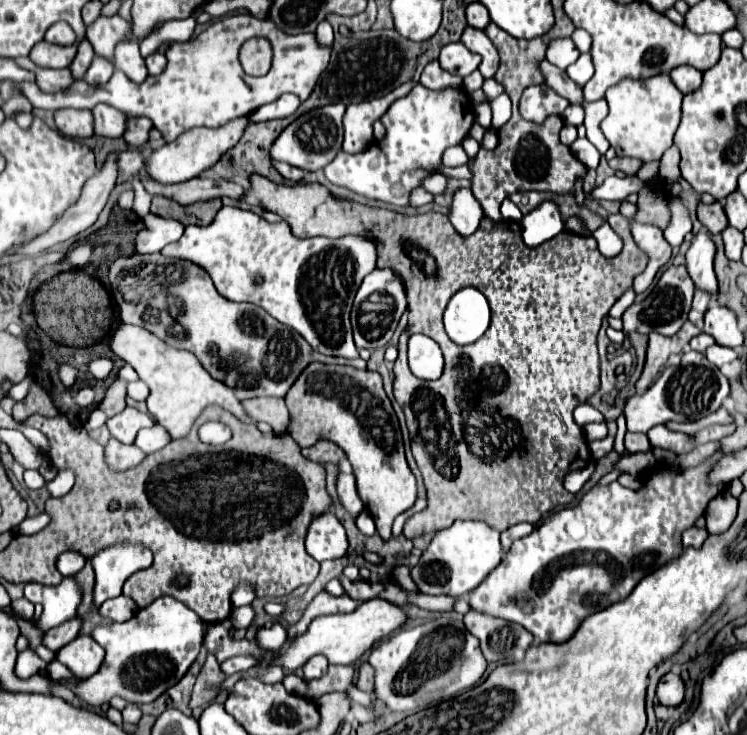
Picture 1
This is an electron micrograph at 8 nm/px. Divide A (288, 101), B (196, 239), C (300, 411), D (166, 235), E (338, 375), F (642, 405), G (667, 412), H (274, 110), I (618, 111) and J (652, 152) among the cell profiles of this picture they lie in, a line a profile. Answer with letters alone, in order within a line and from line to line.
A H
B
C E
D
F G
I J

